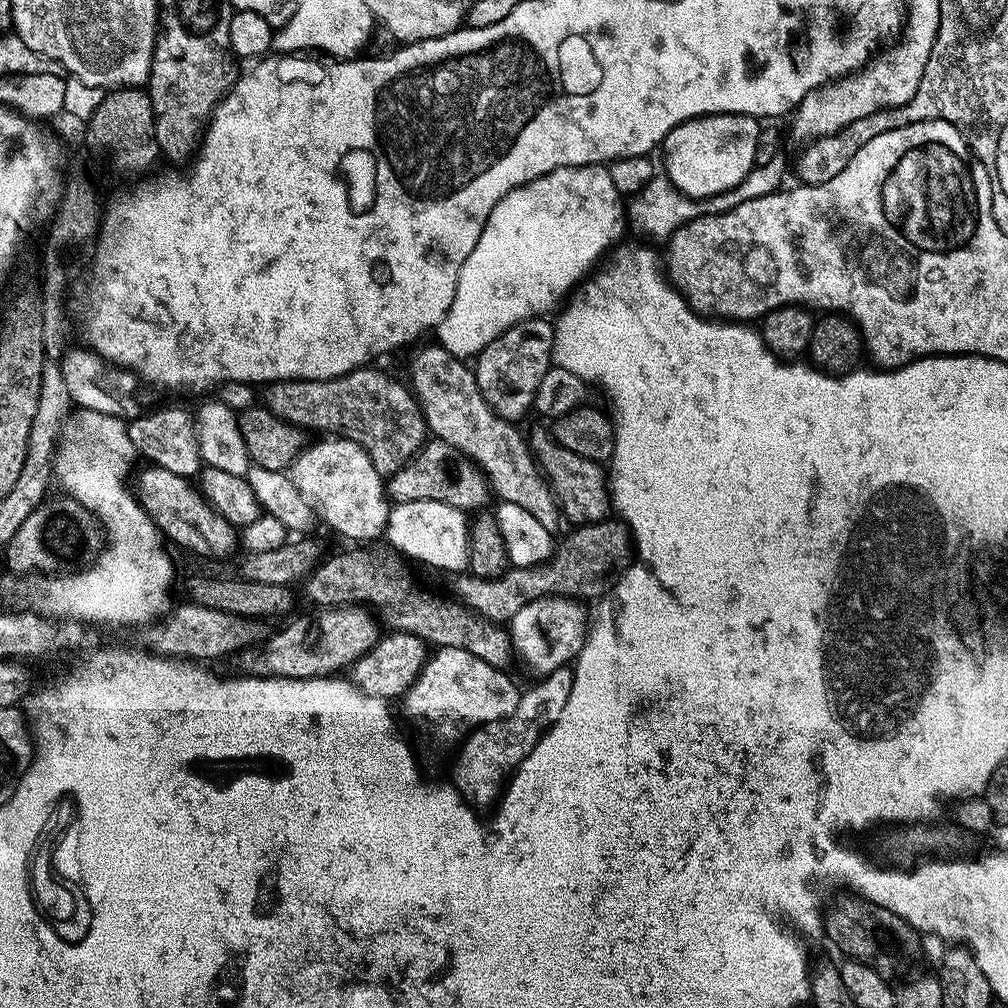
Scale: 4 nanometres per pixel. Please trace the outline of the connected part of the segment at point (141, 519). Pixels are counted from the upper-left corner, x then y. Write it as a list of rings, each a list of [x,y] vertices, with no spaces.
[[[67,442],[59,445],[54,461],[54,480],[61,484],[67,495],[84,503],[86,508],[96,515],[100,527],[104,529],[106,543],[99,556],[96,557],[90,570],[76,570],[64,574],[64,600],[72,600],[72,620],[91,624],[136,624],[139,620],[152,622],[163,617],[169,611],[168,591],[172,588],[172,579],[176,572],[172,569],[172,560],[156,545],[161,539],[156,523],[148,516],[147,510],[140,507],[139,499],[133,489],[124,485],[132,459],[137,459],[138,453],[131,446],[114,448],[105,444],[94,446],[74,446]]]

